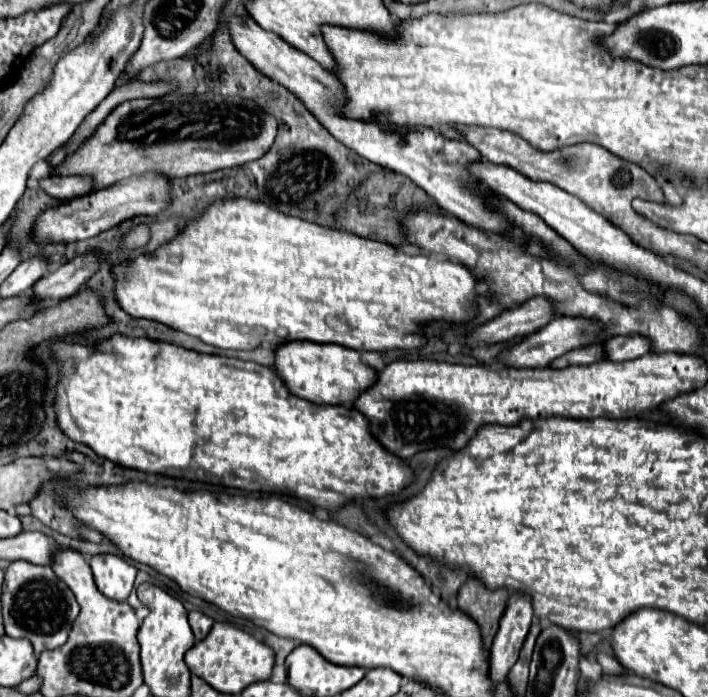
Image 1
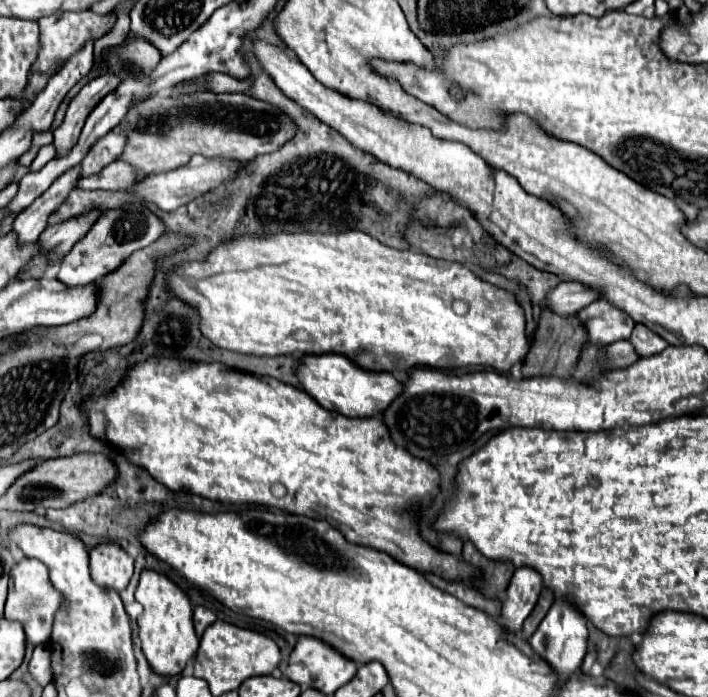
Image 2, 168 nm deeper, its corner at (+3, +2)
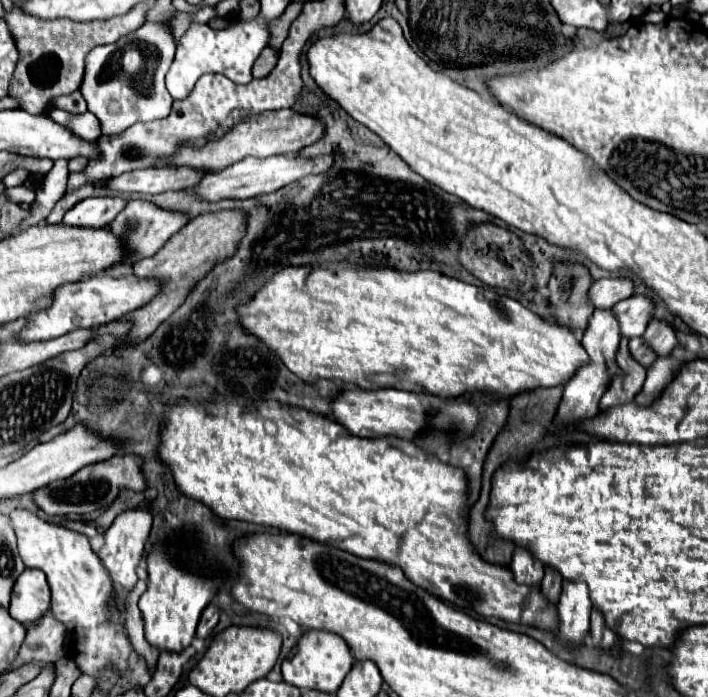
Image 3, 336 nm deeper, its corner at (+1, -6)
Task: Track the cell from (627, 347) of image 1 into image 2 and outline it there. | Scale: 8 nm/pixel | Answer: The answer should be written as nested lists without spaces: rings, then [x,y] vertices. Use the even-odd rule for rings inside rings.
[[[637,324],[633,328],[633,334],[631,334],[629,340],[633,342],[639,356],[653,356],[653,354],[659,354],[667,348],[667,342],[643,324]]]

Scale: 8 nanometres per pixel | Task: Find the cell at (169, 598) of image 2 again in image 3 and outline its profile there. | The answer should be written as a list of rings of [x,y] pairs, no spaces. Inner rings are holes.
[[[153,548],[147,558],[149,584],[139,598],[139,610],[145,622],[145,638],[151,646],[165,652],[183,652],[195,638],[195,628],[203,608],[213,598],[217,584],[213,580],[187,574],[161,548]]]

